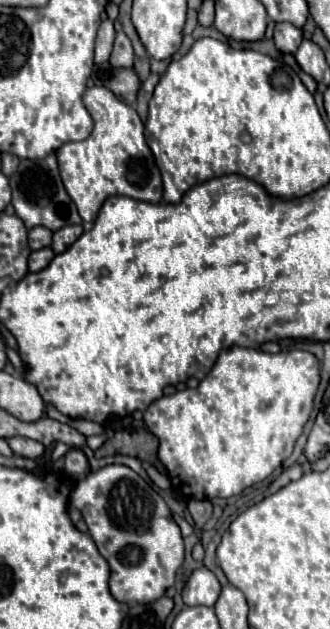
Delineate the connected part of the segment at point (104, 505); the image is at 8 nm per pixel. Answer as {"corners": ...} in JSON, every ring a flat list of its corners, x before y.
{"corners":[[125,465,101,467,75,485,71,505,83,513,99,553,111,567,109,589,117,601,157,601,165,595,183,563,183,537,169,507,145,479]]}

